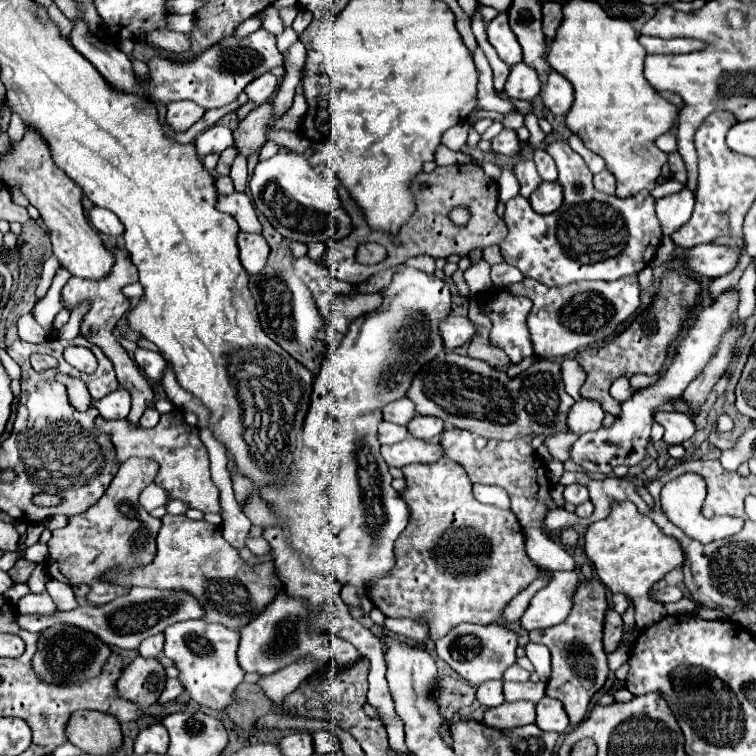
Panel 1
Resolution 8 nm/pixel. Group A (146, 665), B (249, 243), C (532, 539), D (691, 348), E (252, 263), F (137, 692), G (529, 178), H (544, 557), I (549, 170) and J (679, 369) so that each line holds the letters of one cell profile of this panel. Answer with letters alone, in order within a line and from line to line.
A F
B E
C H
D J
G
I

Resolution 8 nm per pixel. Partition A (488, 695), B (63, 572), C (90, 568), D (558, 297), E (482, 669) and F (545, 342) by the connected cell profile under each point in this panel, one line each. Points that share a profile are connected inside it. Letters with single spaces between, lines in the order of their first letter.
A
B C
D F
E

